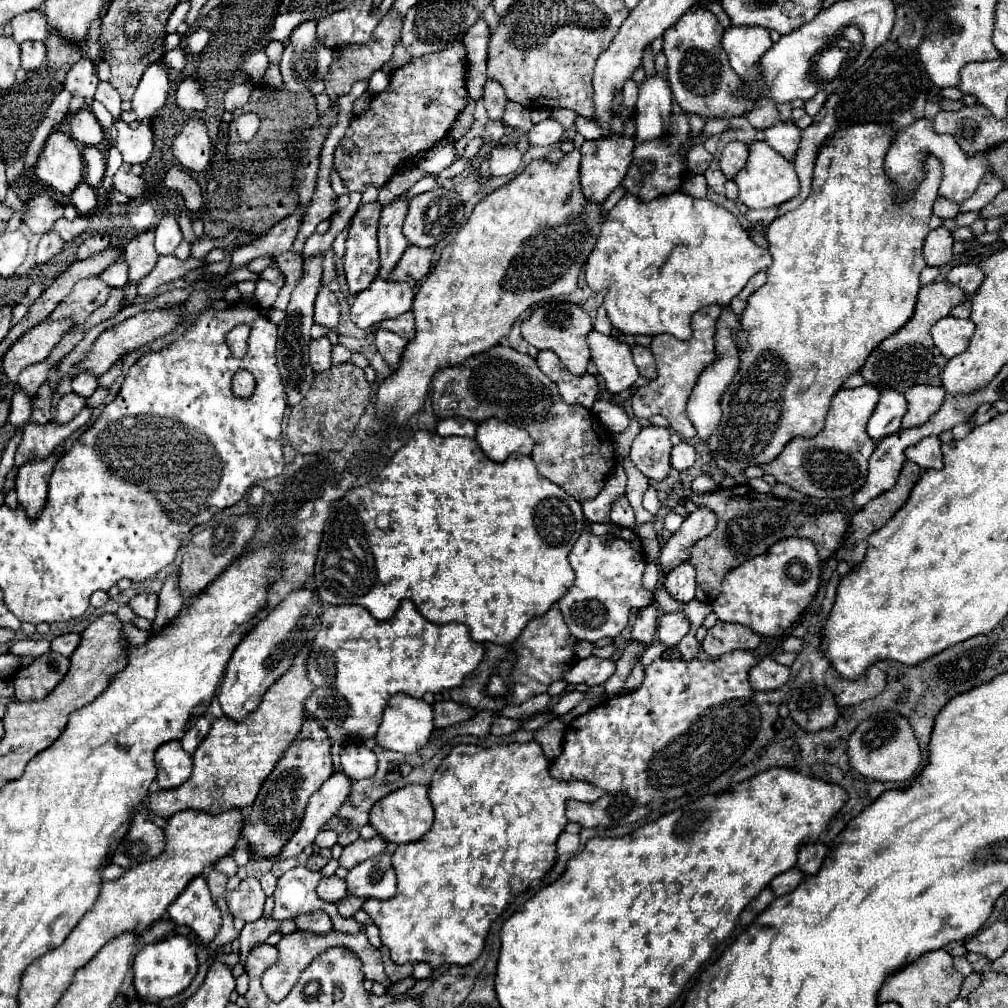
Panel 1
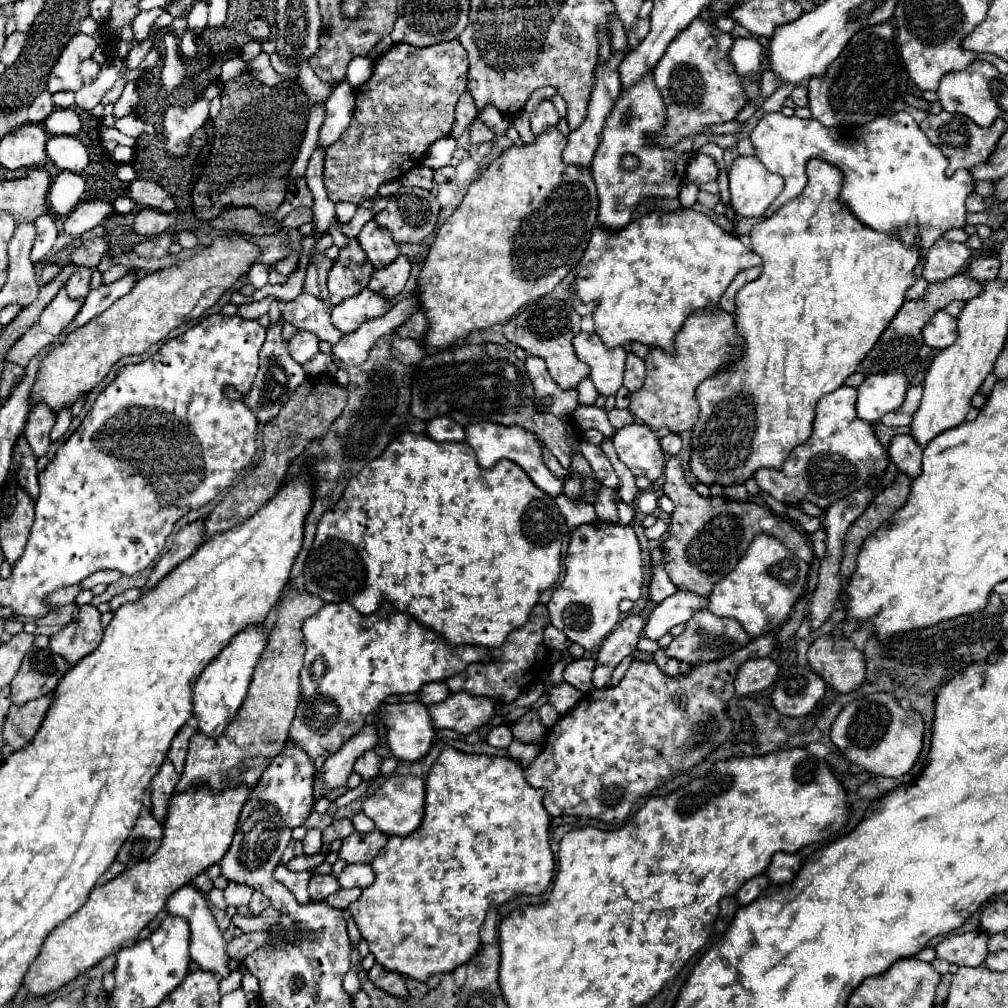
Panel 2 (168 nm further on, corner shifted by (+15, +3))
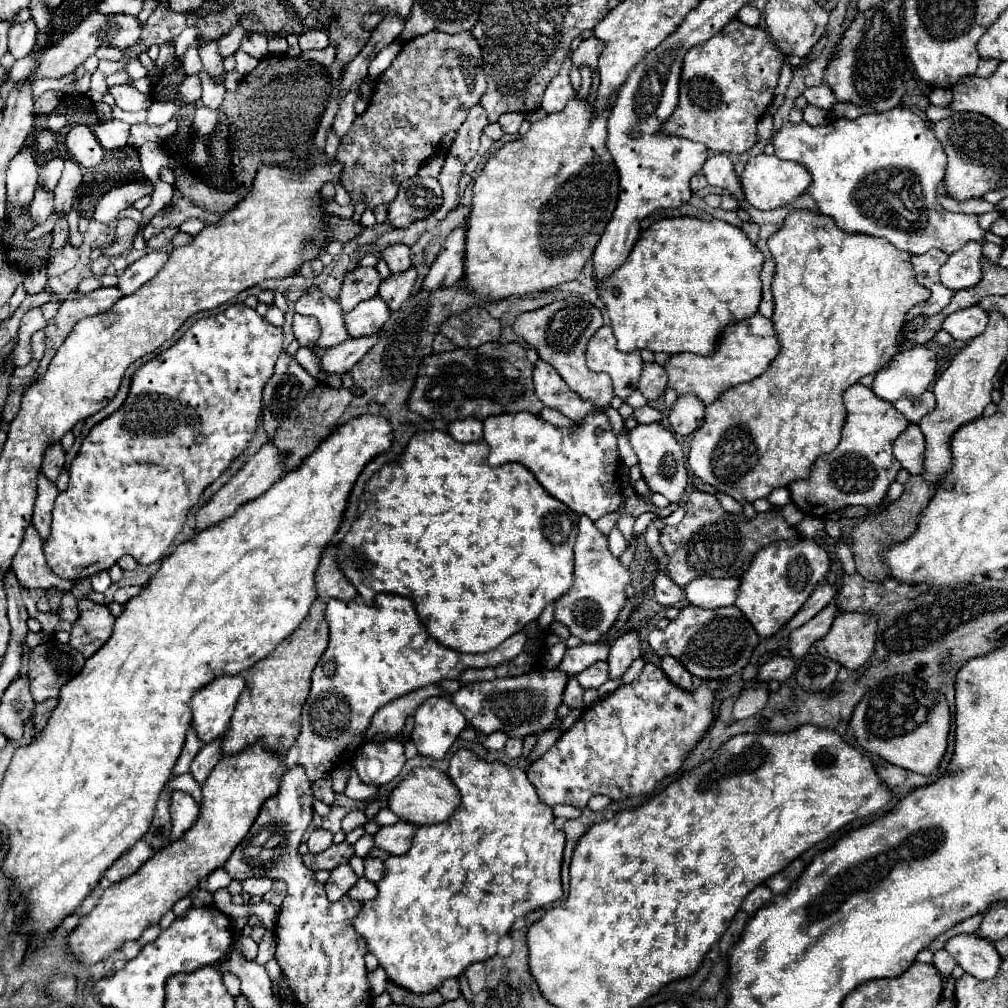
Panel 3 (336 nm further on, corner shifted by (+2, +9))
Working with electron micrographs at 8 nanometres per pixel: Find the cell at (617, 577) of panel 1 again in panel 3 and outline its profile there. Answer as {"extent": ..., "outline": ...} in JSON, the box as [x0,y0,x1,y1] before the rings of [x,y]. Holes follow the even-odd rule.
{"extent":[554,515,632,643],"outline":[[[580,515],[578,521],[574,559],[574,585],[556,601],[554,619],[564,623],[570,633],[584,643],[596,643],[614,627],[626,605],[626,587],[632,583],[632,567],[622,565],[622,561],[610,553],[608,535],[600,533],[586,515]]]}

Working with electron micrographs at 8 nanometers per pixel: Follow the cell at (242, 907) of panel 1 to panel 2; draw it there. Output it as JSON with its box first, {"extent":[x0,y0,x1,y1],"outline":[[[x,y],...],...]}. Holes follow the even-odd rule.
{"extent":[225,881,253,907],"outline":[[[233,881],[225,889],[225,901],[227,901],[227,905],[233,905],[233,907],[247,905],[249,899],[251,899],[251,895],[253,895],[251,887],[241,885],[241,883],[233,883]]]}

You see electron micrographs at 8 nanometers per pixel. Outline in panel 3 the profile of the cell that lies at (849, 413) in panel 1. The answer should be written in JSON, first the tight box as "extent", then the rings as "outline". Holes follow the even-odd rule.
{"extent":[788,383,908,517],"outline":[[[856,383],[844,391],[844,407],[846,421],[838,447],[814,461],[808,479],[792,481],[788,485],[796,507],[812,517],[820,517],[848,505],[880,505],[888,487],[896,481],[896,475],[902,469],[898,459],[892,455],[892,443],[908,427],[908,421],[894,409],[894,405],[878,399],[870,387]]]}

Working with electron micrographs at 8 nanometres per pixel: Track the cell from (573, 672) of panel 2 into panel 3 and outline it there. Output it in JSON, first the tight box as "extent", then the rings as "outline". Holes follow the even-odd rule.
{"extent":[576,661,608,689],"outline":[[[598,661],[598,663],[590,665],[588,669],[584,669],[582,673],[578,673],[576,679],[584,689],[598,689],[608,679],[608,663]]]}

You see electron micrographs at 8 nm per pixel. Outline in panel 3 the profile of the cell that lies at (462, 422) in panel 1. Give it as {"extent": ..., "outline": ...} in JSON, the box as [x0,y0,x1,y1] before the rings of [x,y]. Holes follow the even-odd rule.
{"extent":[448,419,482,443],"outline":[[[462,419],[462,421],[452,421],[448,425],[448,433],[460,441],[460,443],[472,443],[482,439],[482,421],[478,419]]]}

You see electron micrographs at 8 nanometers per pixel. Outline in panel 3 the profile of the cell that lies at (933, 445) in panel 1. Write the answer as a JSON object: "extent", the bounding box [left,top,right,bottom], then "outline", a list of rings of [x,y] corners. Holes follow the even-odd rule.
{"extent":[894,425,924,475],"outline":[[[910,425],[900,437],[894,441],[894,457],[902,463],[910,475],[922,473],[924,467],[924,435],[918,425]]]}

